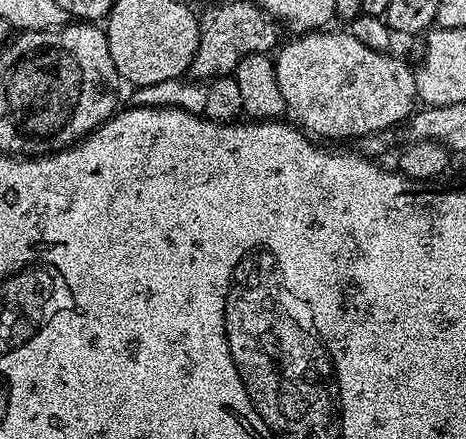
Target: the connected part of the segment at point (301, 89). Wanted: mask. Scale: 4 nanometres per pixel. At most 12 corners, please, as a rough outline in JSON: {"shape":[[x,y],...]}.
{"shape":[[350,31],[302,33],[273,63],[288,116],[356,139],[414,112],[411,65]]}

